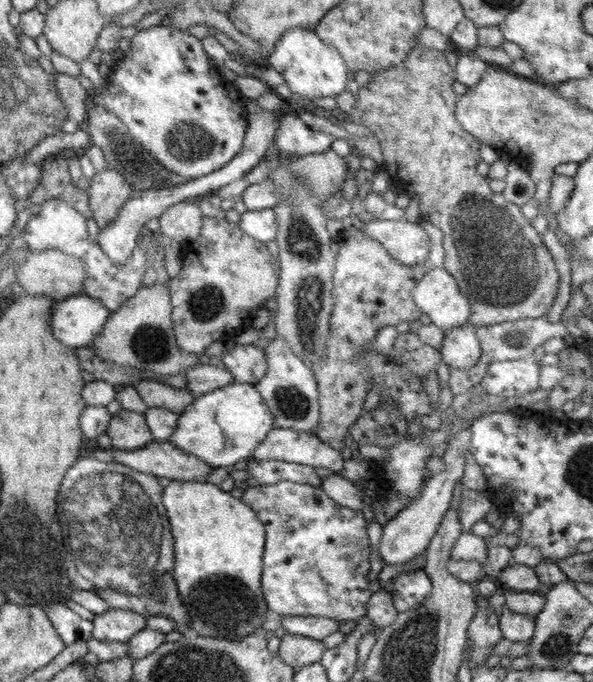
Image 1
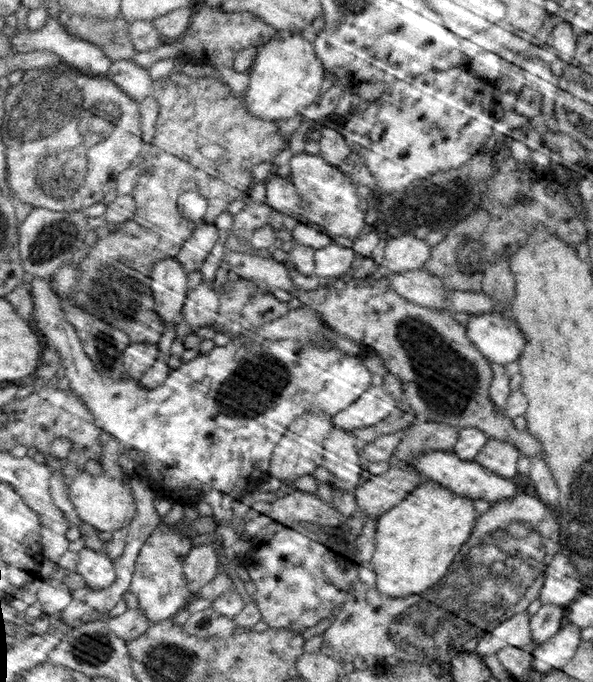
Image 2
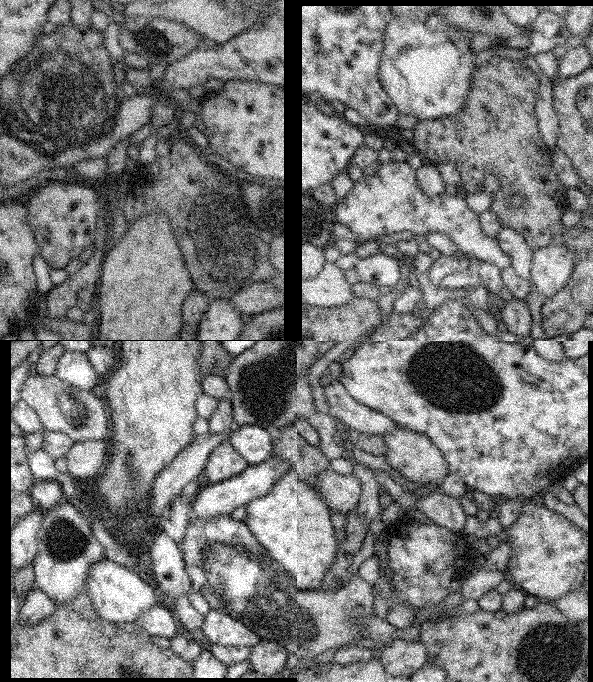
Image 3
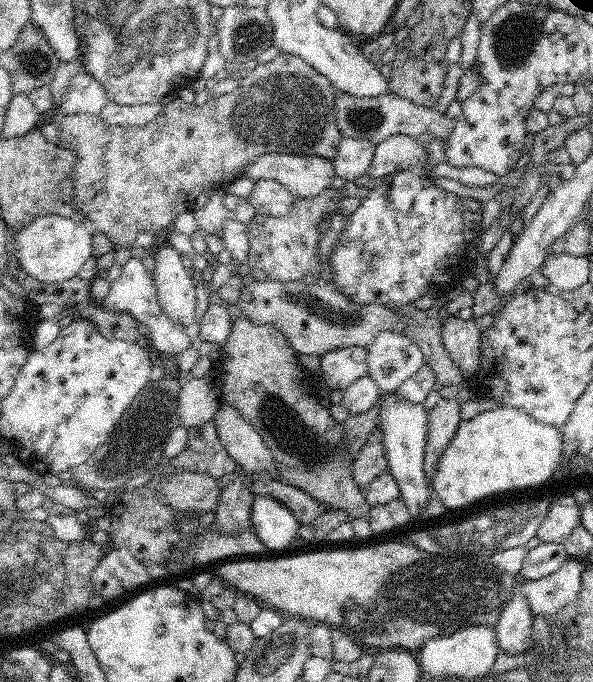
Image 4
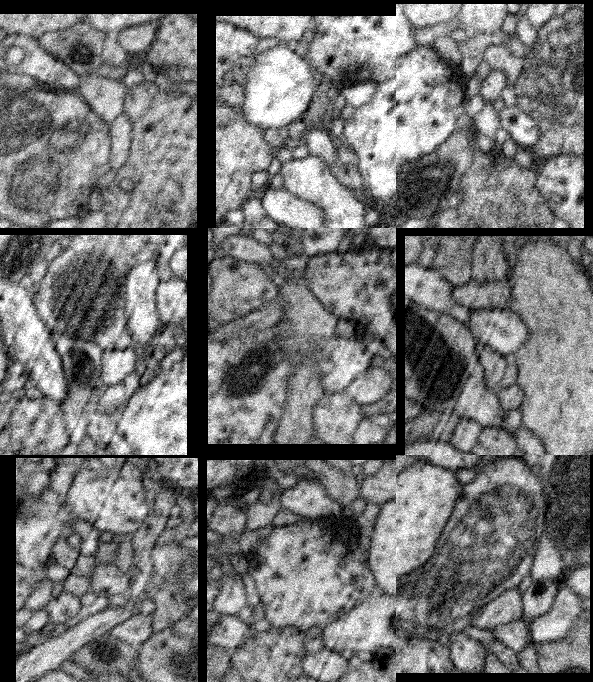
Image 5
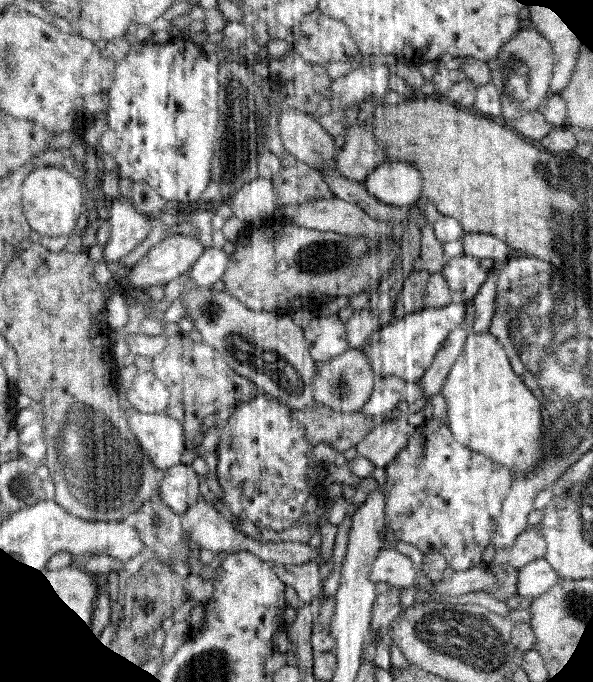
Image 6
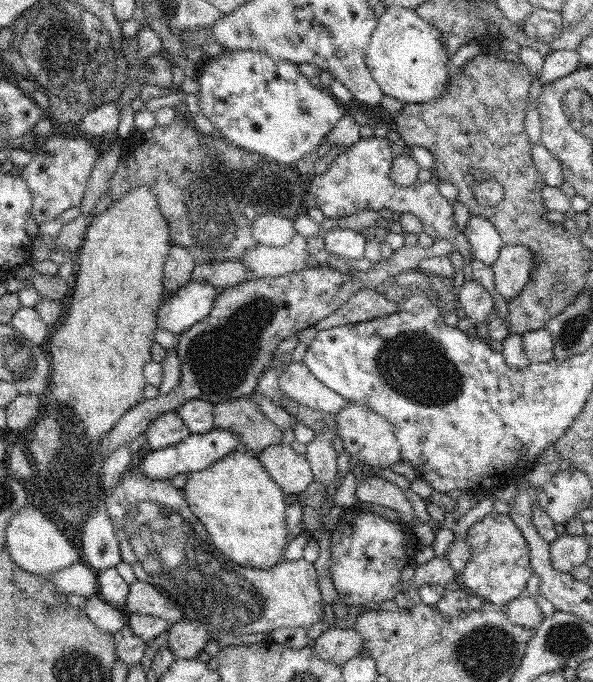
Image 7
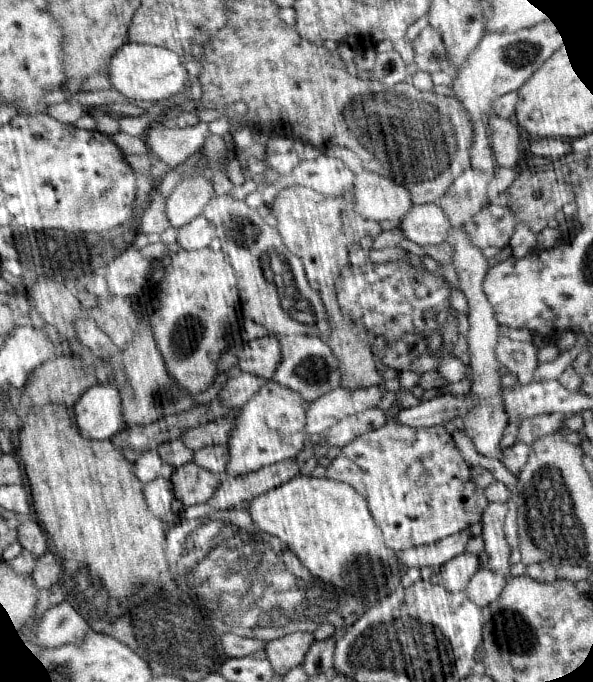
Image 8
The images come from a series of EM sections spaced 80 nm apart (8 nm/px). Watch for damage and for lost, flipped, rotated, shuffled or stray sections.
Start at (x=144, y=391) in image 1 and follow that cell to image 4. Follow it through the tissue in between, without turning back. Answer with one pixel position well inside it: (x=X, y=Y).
(x=371, y=461)

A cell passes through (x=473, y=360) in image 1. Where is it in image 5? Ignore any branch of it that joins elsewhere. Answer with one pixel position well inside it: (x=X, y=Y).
(x=116, y=365)

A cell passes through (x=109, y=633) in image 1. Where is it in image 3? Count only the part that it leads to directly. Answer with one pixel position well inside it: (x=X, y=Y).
(x=219, y=627)

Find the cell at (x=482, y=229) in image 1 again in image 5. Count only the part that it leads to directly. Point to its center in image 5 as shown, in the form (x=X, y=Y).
(x=182, y=149)

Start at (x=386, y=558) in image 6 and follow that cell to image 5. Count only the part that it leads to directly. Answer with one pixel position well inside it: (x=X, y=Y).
(x=230, y=599)

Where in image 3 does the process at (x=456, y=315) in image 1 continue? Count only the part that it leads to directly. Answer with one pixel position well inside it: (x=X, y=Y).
(x=552, y=266)

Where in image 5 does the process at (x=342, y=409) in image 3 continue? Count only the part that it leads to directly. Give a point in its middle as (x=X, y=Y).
(x=373, y=383)

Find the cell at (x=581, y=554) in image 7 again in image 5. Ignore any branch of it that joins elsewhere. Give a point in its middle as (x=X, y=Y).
(x=105, y=579)

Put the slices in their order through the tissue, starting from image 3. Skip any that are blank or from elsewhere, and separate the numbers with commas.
3, 7, 2, 5, 4, 6, 8, 1

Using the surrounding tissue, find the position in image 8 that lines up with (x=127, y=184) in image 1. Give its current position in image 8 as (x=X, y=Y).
(x=57, y=274)

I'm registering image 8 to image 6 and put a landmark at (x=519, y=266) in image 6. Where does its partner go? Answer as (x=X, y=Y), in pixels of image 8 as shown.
(x=177, y=540)

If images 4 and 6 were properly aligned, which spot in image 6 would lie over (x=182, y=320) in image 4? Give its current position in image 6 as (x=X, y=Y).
(x=184, y=251)

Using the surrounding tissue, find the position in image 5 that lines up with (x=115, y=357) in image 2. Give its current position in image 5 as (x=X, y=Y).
(x=87, y=364)

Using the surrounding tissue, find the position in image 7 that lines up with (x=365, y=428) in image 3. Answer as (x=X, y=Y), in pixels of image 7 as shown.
(x=326, y=410)

